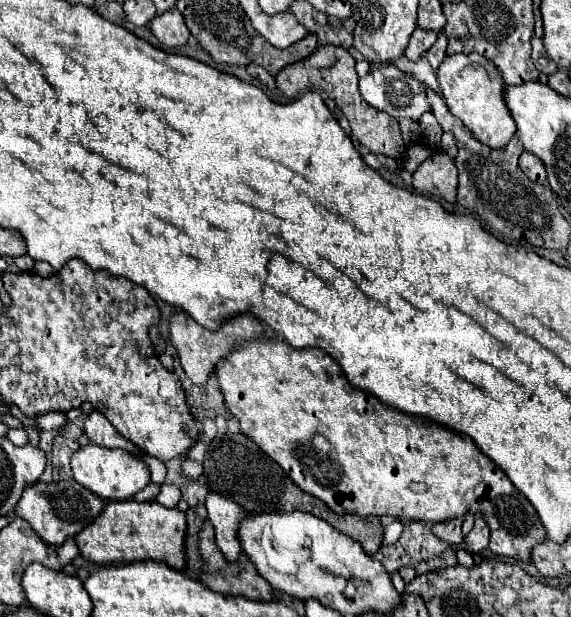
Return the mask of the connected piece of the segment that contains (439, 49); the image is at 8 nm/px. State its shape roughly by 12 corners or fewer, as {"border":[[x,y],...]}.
{"border":[[439,32],[437,42],[427,52],[433,70],[447,56],[447,36]]}

